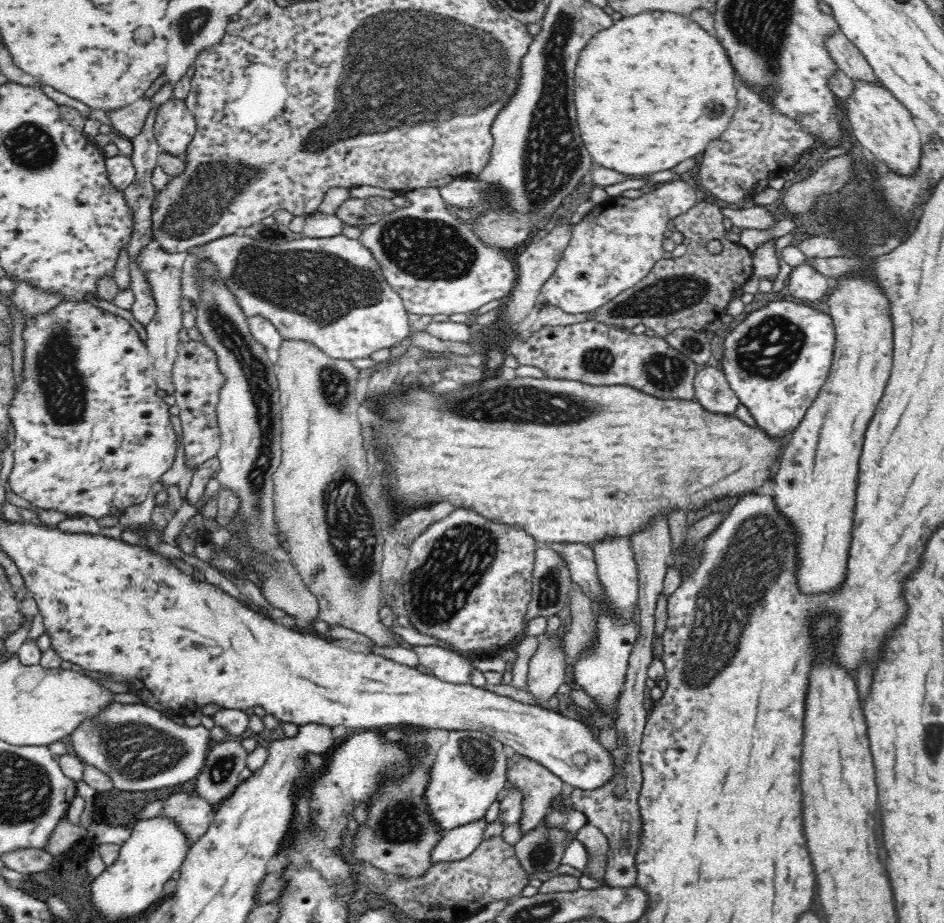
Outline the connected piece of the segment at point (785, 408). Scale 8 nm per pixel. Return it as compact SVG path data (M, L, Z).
M788 300L770 301L728 332L721 371L741 404L768 436L790 436L803 420L828 379L835 336L828 313Z

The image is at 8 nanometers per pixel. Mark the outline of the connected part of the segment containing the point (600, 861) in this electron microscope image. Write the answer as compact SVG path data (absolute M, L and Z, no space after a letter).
M586 823L586 826L578 831L577 840L584 846L587 856L589 856L584 875L592 878L596 884L605 884L609 850L606 836L592 823Z

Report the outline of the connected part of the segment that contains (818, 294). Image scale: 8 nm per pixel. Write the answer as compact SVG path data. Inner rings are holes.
M808 263L794 267L789 277L785 290L800 300L822 301L828 293L828 288L832 288L830 278L820 274Z

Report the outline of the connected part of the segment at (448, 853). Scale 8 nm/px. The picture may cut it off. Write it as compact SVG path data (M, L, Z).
M485 819L454 828L442 835L431 853L431 865L460 862L473 854L483 842Z

